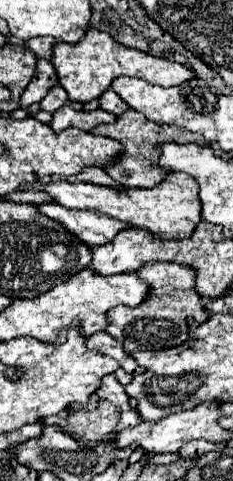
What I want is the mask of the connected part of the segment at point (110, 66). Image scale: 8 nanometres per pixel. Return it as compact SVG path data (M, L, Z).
M88 29L84 39L78 41L76 45L56 43L52 65L56 67L60 85L66 89L68 97L78 103L88 103L92 99L98 99L112 85L112 79L120 75L140 77L152 85L162 85L162 87L174 87L194 77L194 73L180 63L174 63L162 57L154 57L154 55L146 55L138 49L124 47L116 43L108 33L102 33L96 29Z

